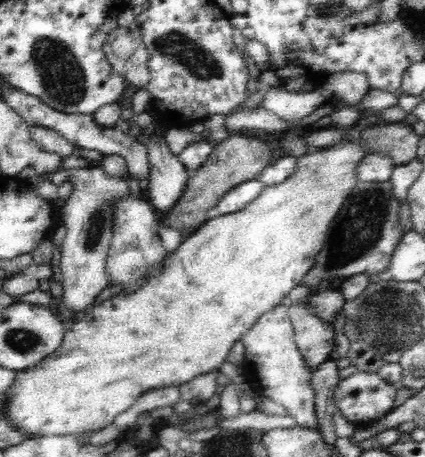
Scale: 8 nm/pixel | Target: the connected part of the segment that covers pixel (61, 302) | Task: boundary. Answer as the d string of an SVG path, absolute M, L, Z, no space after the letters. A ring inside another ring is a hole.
M94 165L85 169L70 169L68 181L73 185L68 200L59 209L59 218L67 228L67 235L60 247L61 283L64 294L55 300L63 323L71 323L73 311L85 311L91 307L97 295L108 285L106 257L113 237L114 211L113 199L131 193L127 175L107 176L105 170Z

